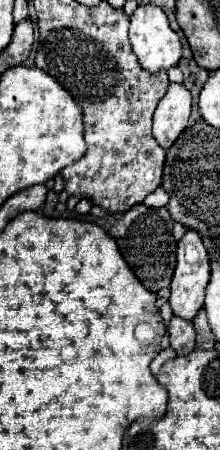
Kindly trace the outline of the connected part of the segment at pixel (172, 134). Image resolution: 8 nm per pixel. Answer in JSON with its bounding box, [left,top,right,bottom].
[152,84,192,148]

